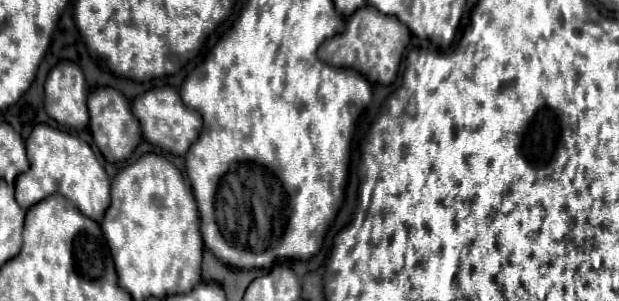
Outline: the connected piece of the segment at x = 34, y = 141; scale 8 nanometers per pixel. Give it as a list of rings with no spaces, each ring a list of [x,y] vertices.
[[[42,123],[36,125],[26,139],[26,153],[30,171],[16,179],[16,201],[22,209],[36,205],[40,199],[46,199],[60,189],[60,195],[72,199],[78,211],[84,211],[84,215],[96,219],[98,223],[102,221],[104,211],[110,205],[110,179],[86,141]]]

